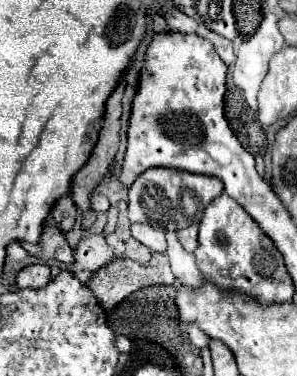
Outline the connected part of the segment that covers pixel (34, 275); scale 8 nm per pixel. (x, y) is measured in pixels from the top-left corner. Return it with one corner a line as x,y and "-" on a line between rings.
27,265
17,275
17,287
19,289
41,289
51,281
49,267
47,265

